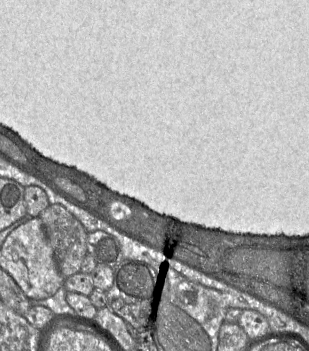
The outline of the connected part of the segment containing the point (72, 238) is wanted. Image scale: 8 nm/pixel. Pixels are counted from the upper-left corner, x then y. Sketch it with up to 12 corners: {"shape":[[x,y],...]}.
{"shape":[[60,204],[38,217],[61,275],[80,272],[88,235]]}

